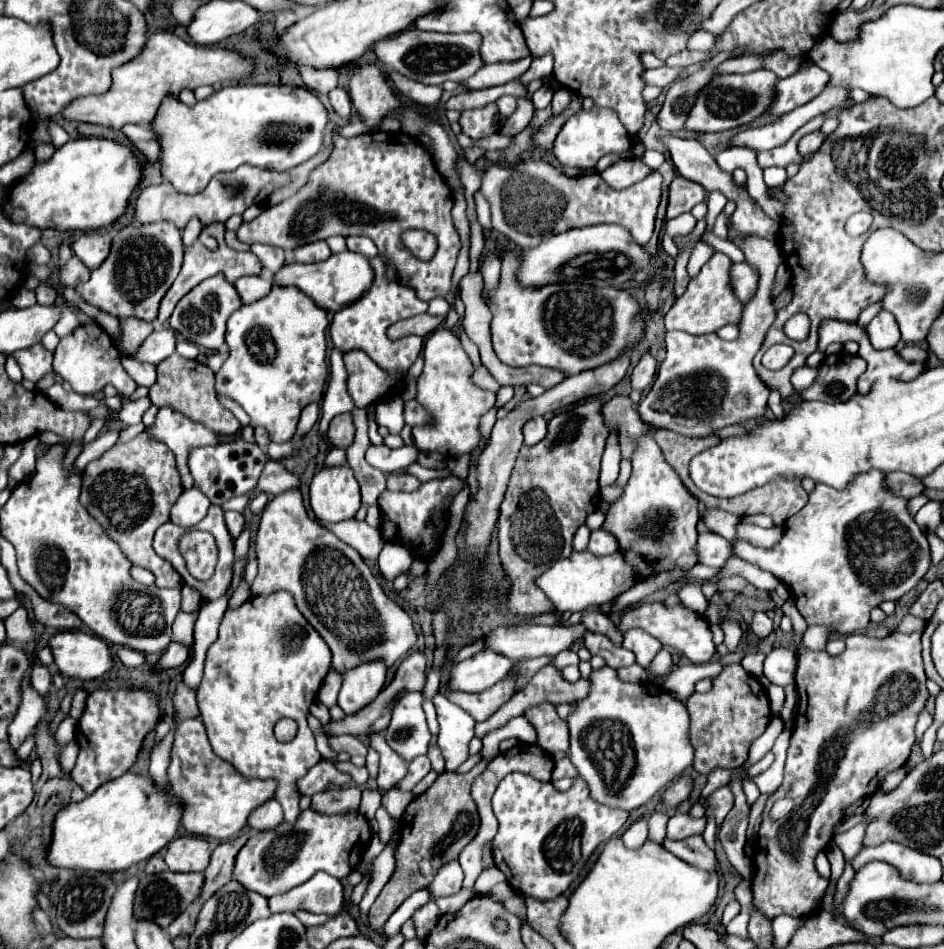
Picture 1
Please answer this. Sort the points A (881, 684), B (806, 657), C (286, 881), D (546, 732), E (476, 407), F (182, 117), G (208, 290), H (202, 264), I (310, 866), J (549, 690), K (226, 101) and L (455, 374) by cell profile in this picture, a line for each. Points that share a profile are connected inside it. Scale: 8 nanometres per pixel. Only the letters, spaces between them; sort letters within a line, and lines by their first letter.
A B
C I
D
E L
F K
G
H
J

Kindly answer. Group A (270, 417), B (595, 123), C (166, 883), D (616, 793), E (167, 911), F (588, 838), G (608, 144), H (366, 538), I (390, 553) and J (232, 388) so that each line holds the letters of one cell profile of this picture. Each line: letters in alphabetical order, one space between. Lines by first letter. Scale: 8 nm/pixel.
A J
B G
C E
D
F
H
I

